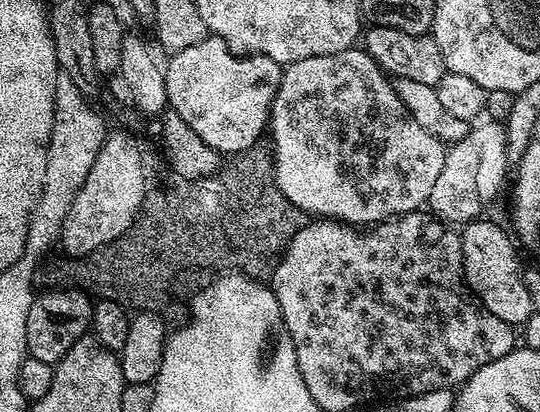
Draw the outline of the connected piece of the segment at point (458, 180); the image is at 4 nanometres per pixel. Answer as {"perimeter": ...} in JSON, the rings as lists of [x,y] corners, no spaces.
{"perimeter":[[[499,123],[479,124],[468,128],[465,139],[448,148],[445,167],[441,167],[441,176],[433,186],[433,195],[429,195],[426,204],[426,208],[440,221],[455,227],[462,227],[484,216],[483,208],[498,195],[503,176],[509,168],[504,126]]]}

